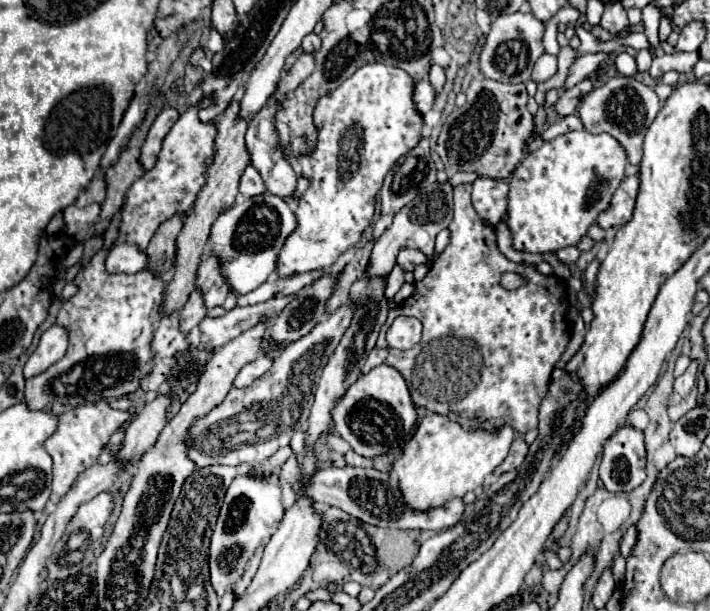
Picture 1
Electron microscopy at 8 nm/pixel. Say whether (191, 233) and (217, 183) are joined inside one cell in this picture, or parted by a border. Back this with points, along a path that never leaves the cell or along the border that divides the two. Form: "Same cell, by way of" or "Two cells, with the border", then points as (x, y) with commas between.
Same cell, by way of (199, 207)

